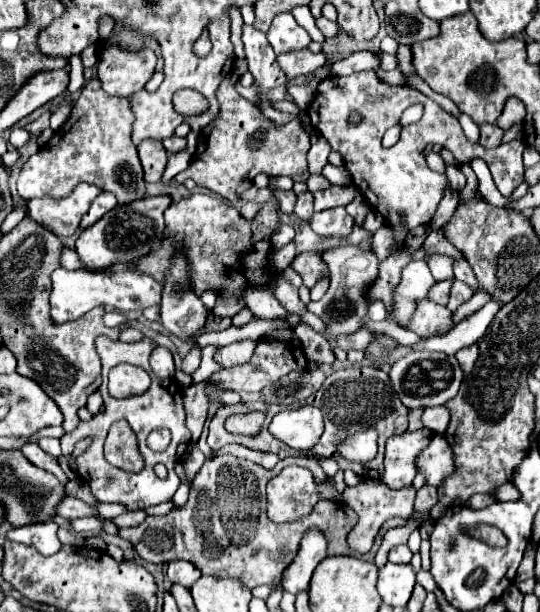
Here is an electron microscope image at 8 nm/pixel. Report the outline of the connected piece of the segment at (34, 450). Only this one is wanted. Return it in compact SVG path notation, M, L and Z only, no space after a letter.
M25 443L25 445L21 447L21 451L23 451L23 455L25 455L33 465L37 465L37 467L41 467L41 469L45 469L45 471L55 473L63 483L67 483L61 467L59 467L59 463L57 463L57 459L51 457L49 453L45 453L37 443Z

